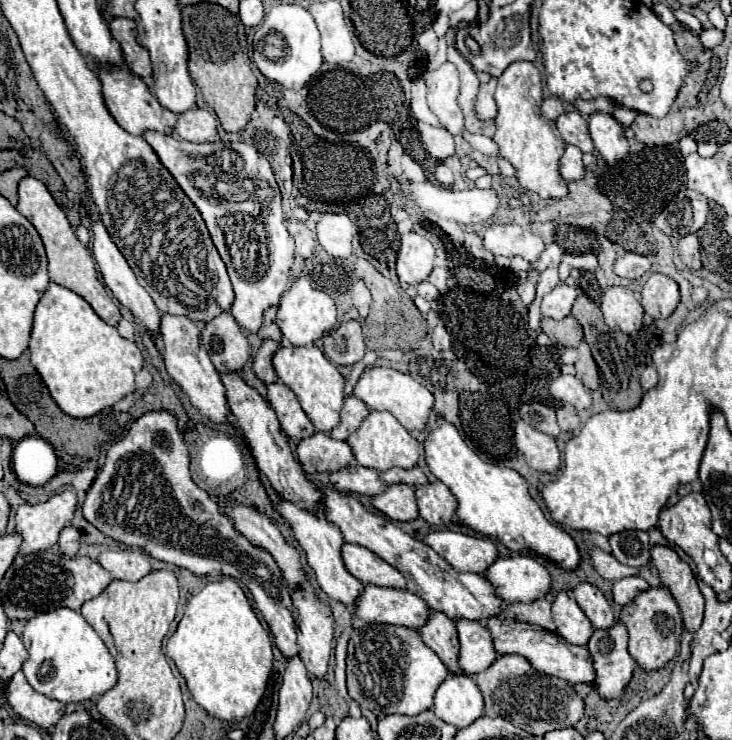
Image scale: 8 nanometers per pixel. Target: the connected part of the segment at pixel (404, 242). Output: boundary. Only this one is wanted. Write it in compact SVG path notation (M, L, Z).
M417 233L401 235L401 249L397 255L397 275L401 283L421 283L433 269L435 247Z

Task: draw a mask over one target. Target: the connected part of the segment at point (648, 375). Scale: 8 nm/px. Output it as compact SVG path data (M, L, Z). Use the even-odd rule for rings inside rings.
M653 365L647 367L647 369L643 371L643 375L641 375L641 387L643 387L645 391L649 391L649 389L653 389L653 387L657 385L657 381L659 381L659 375L657 375L655 367L653 367Z

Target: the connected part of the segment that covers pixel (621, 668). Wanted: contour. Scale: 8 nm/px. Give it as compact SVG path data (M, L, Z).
M615 623L609 629L597 629L587 643L591 657L595 661L595 691L613 699L619 697L625 685L631 681L635 659L627 651L627 629L623 623Z

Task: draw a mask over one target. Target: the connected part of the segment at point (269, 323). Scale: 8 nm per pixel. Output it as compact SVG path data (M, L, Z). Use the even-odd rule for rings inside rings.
M269 307L267 311L265 311L265 315L263 315L263 325L261 325L261 329L257 331L257 337L259 339L273 339L273 341L281 341L281 331L279 331L279 327L277 327L277 323L275 323L275 313L277 313L277 307Z

